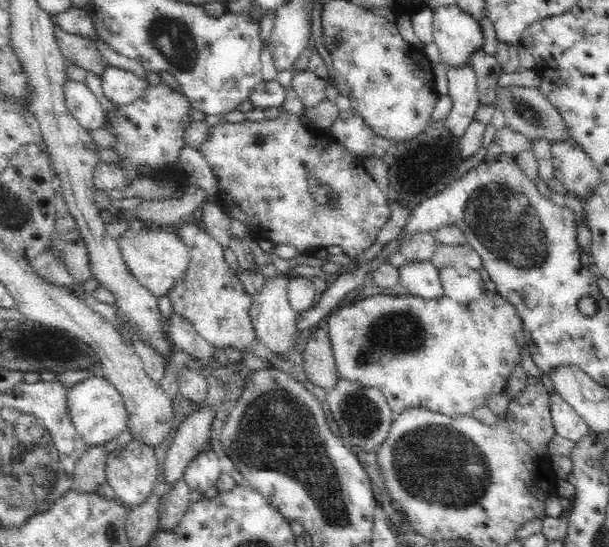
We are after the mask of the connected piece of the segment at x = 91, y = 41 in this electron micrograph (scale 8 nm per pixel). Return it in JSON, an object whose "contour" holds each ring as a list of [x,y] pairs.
{"contour":[[[58,25],[54,28],[54,34],[65,61],[72,61],[78,67],[99,76],[109,67],[97,49],[95,37],[81,37],[67,33]]]}

